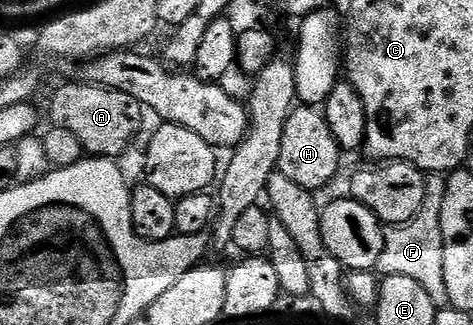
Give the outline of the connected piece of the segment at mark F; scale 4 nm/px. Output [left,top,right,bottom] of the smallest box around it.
[377,174,449,308]

